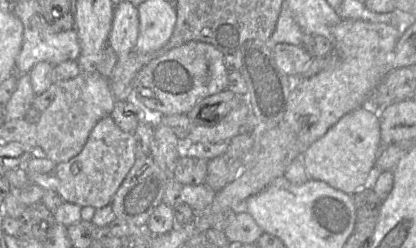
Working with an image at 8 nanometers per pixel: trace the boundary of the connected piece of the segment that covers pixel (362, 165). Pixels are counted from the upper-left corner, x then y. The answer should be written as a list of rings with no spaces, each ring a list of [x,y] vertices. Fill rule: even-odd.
[[[363,105],[340,118],[319,140],[293,160],[284,176],[293,184],[308,179],[321,180],[332,187],[353,195],[375,176],[375,162],[382,150],[380,109]]]

